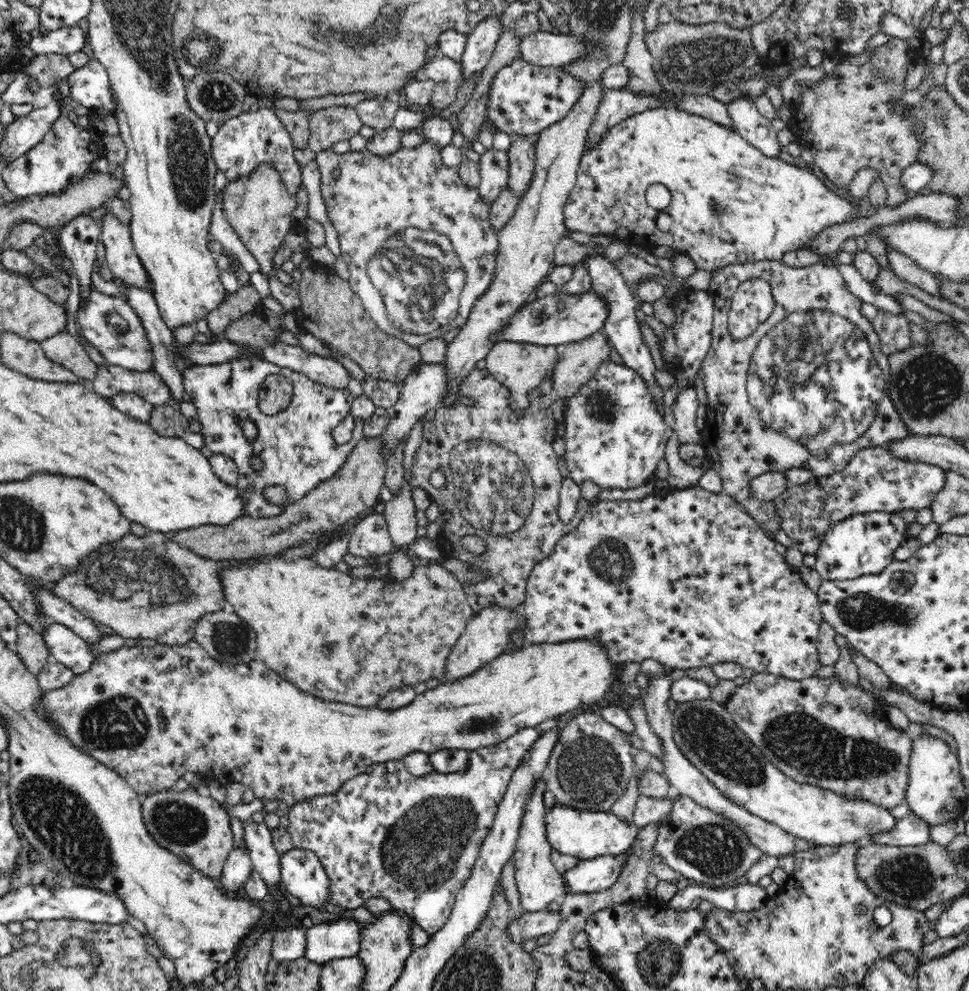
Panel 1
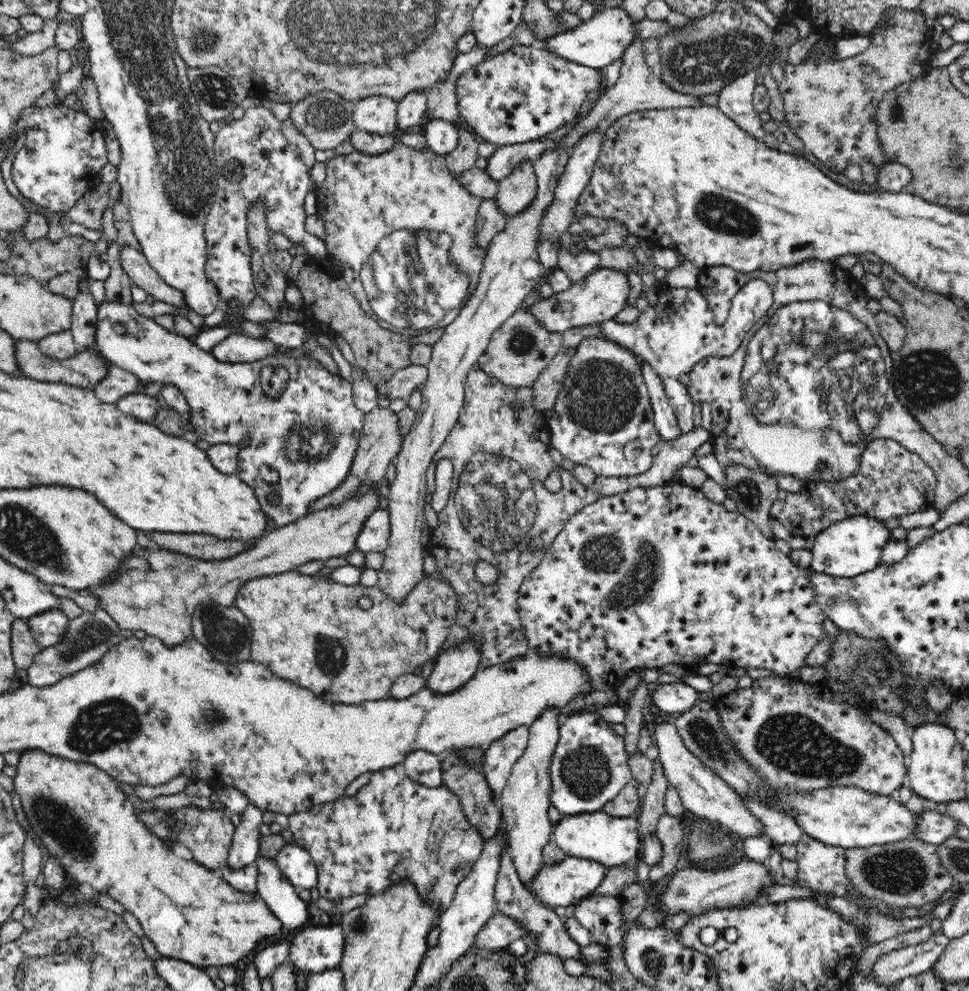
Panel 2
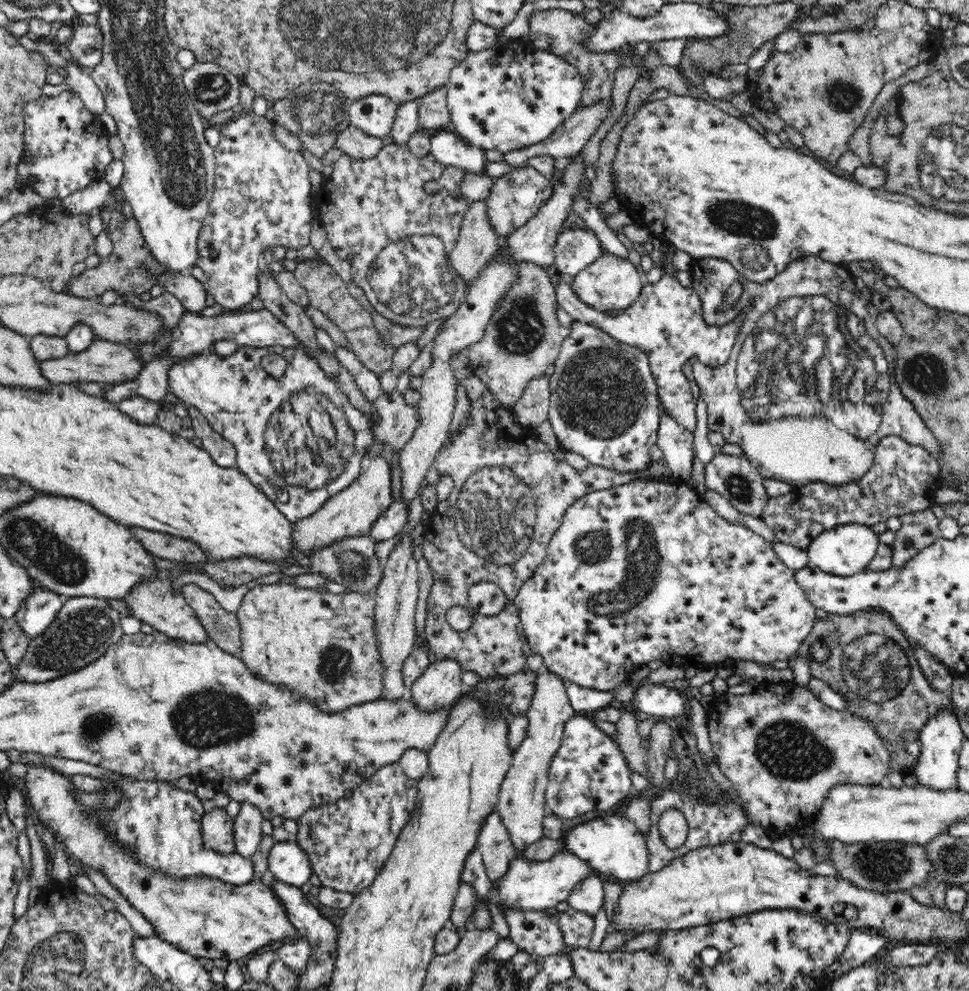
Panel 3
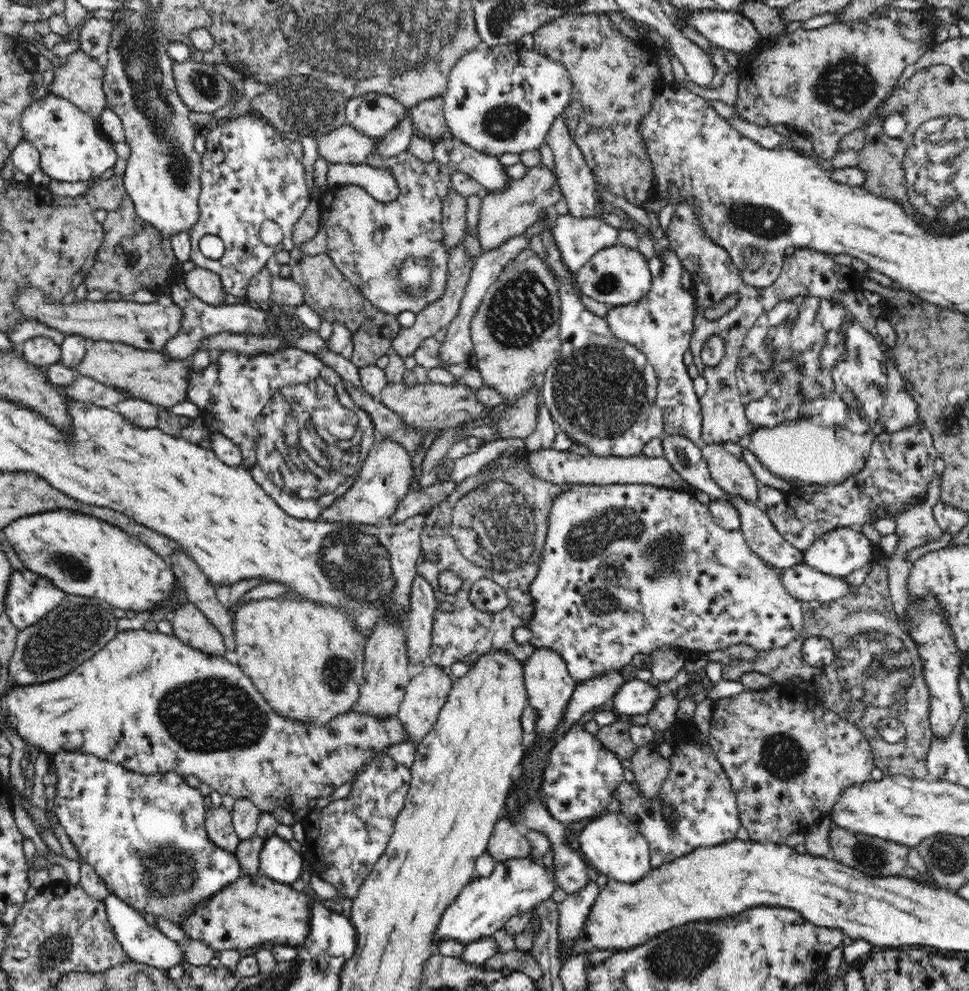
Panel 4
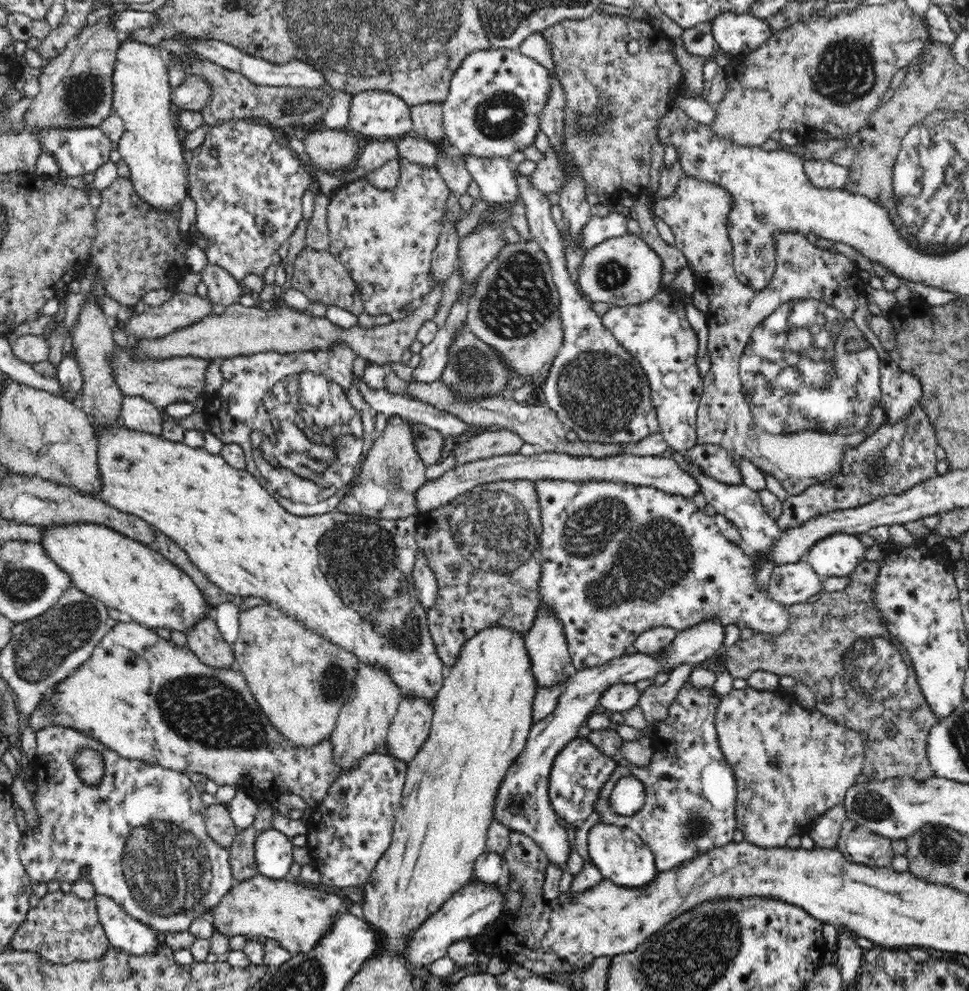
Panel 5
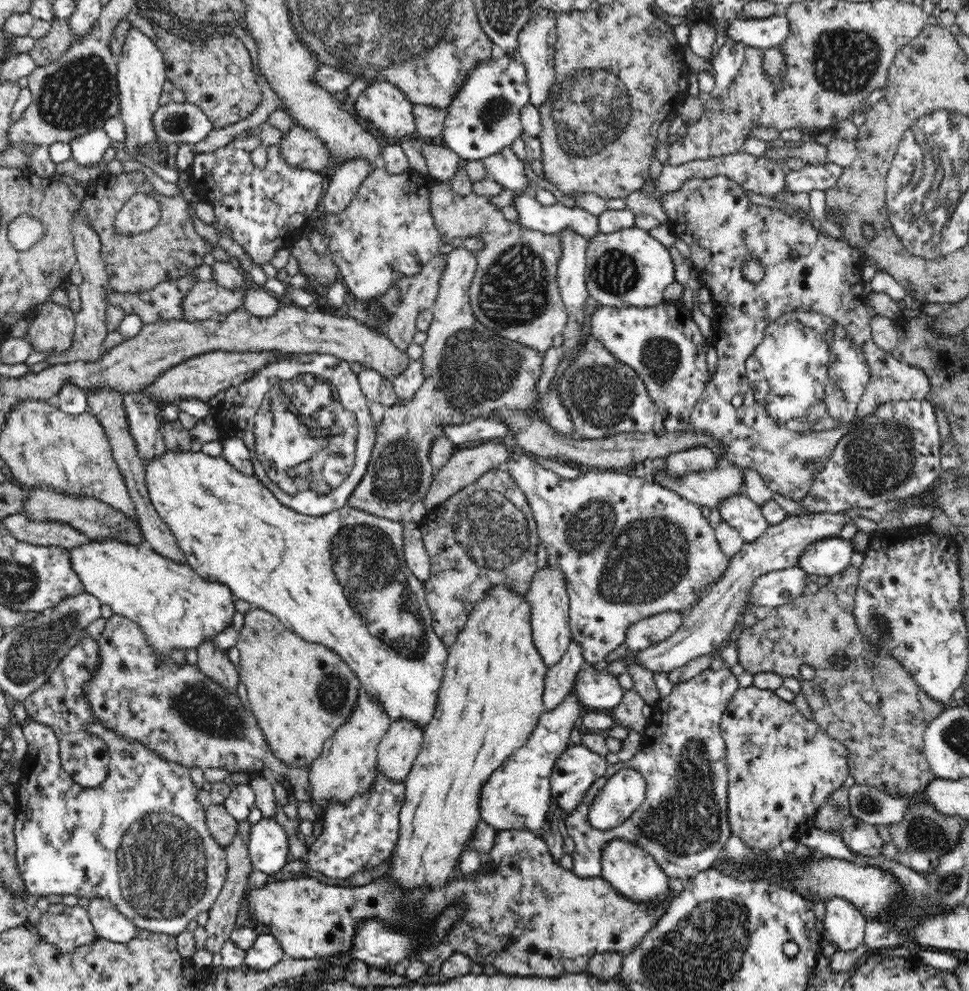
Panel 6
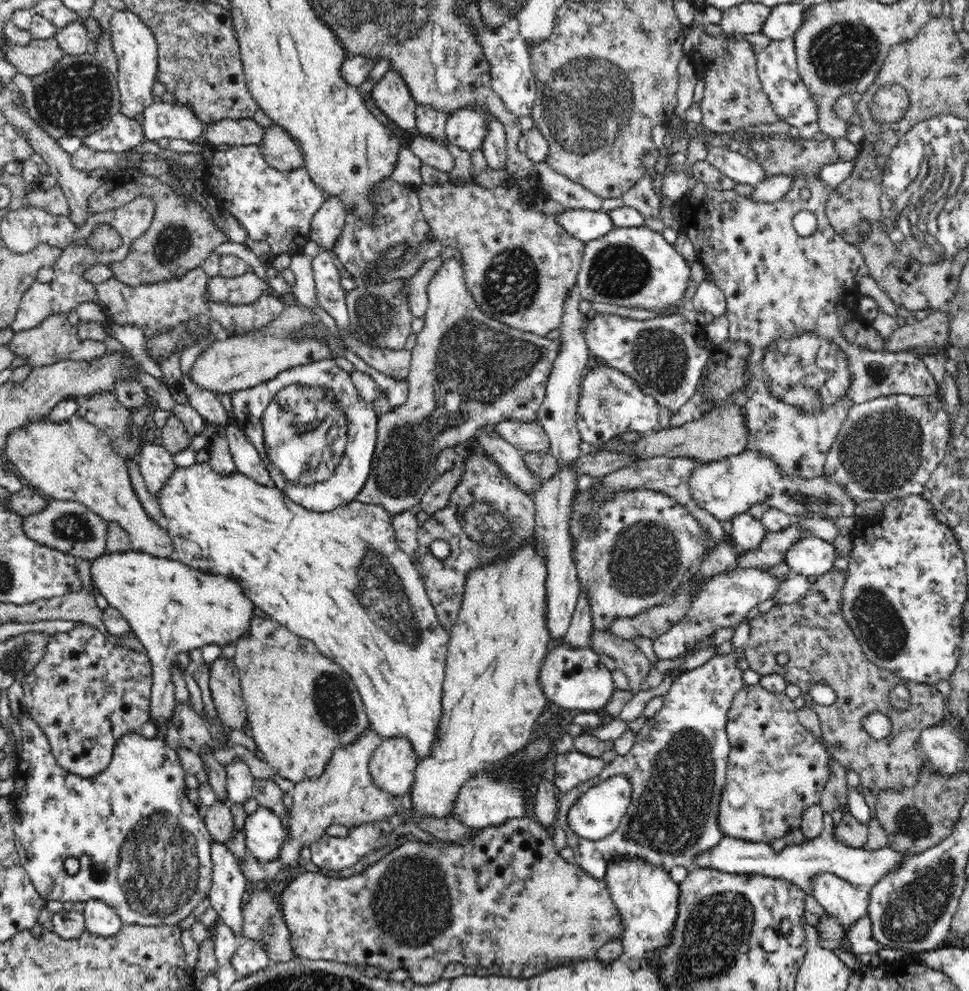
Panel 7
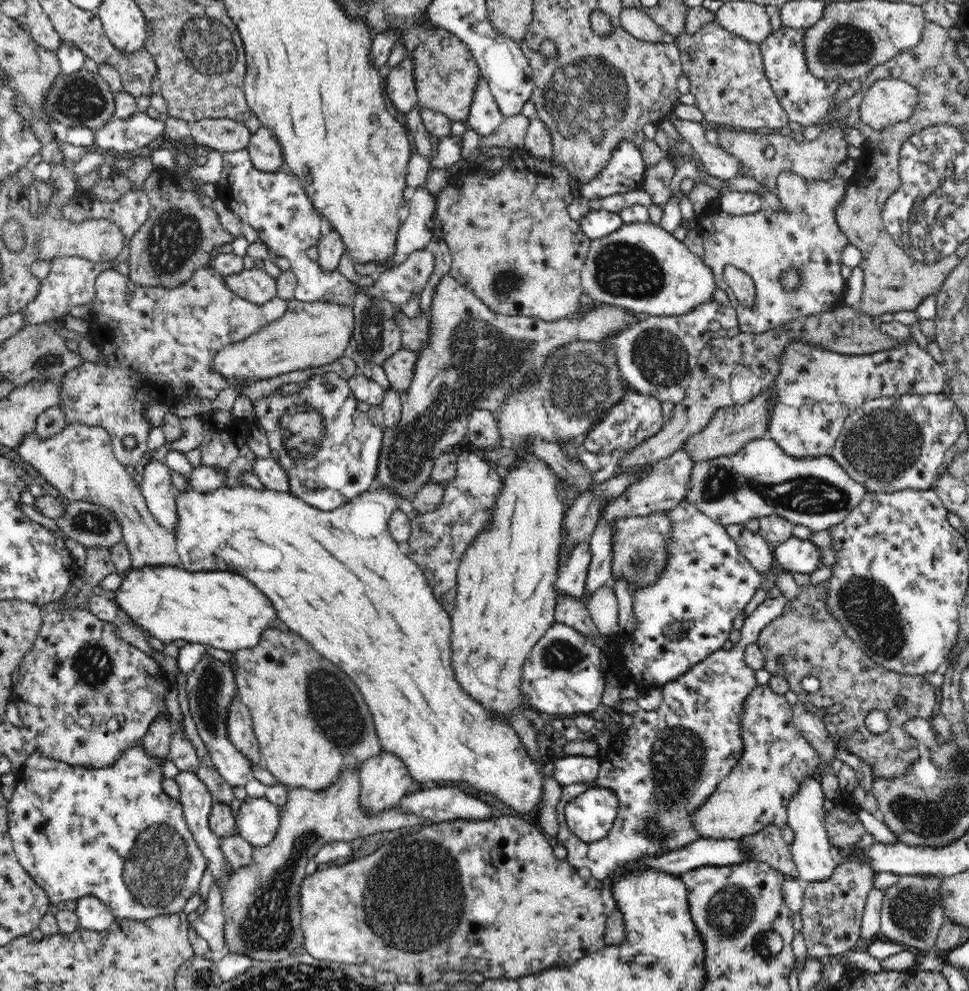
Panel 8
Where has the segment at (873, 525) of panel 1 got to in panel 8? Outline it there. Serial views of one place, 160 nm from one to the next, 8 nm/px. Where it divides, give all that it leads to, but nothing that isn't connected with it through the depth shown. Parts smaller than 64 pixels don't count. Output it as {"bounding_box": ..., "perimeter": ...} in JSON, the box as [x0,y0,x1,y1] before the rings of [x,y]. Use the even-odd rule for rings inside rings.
{"bounding_box":[773,537,822,575],"perimeter":[[[791,537],[773,551],[779,568],[802,575],[811,575],[822,566],[820,548],[810,539]]]}

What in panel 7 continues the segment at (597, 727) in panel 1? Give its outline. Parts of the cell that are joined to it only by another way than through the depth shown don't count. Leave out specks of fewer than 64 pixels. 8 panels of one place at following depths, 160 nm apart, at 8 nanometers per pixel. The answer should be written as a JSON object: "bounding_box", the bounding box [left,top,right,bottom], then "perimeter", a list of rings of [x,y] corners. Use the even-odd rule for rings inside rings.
{"bounding_box":[554,749,632,840],"perimeter":[[[575,749],[555,756],[554,786],[558,794],[567,793],[583,782],[597,777],[607,764],[600,757],[584,754]],[[625,774],[610,777],[603,783],[590,787],[575,803],[568,813],[570,828],[588,840],[606,838],[612,834],[621,823],[622,817],[627,813],[631,805],[632,783]]]}

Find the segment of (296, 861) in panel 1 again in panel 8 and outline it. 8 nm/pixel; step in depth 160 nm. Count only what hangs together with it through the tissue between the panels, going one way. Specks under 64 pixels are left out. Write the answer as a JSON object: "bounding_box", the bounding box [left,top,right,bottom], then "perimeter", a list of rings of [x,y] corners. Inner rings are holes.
{"bounding_box":[235,797,281,848],"perimeter":[[[246,797],[235,819],[238,834],[253,847],[262,848],[275,837],[280,824],[281,808],[266,797]]]}

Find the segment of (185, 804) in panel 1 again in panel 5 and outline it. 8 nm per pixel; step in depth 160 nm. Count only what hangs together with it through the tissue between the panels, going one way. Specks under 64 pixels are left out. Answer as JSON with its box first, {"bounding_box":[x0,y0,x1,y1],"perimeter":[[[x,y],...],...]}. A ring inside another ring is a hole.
{"bounding_box":[205,804,239,849],"perimeter":[[[216,804],[207,807],[205,825],[210,838],[227,849],[239,833],[225,805]]]}

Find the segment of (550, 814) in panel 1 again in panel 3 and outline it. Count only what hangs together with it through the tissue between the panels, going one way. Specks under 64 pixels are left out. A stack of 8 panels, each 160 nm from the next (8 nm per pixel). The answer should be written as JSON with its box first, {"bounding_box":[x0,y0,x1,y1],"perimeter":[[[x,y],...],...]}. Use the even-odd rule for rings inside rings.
{"bounding_box":[561,816,649,883],"perimeter":[[[599,816],[588,822],[581,822],[570,826],[561,836],[563,849],[570,851],[574,856],[585,860],[596,870],[597,875],[606,879],[613,879],[620,883],[637,881],[649,872],[649,854],[647,849],[647,840],[640,833],[638,827],[625,816]]]}

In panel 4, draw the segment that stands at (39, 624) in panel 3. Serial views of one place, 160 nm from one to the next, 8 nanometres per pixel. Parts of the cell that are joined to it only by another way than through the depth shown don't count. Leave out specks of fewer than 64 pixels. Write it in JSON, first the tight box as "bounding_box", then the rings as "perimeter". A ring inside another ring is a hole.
{"bounding_box":[5,568,65,631],"perimeter":[[[25,568],[22,572],[13,572],[5,611],[12,624],[21,631],[40,622],[65,596],[46,577]]]}

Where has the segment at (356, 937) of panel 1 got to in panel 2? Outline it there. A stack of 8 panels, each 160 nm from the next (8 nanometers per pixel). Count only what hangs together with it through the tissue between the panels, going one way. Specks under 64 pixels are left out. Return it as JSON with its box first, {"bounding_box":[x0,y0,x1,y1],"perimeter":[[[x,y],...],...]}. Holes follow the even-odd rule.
{"bounding_box":[289,925,346,973],"perimeter":[[[341,925],[312,926],[292,941],[289,962],[302,973],[320,973],[340,966],[346,935]]]}

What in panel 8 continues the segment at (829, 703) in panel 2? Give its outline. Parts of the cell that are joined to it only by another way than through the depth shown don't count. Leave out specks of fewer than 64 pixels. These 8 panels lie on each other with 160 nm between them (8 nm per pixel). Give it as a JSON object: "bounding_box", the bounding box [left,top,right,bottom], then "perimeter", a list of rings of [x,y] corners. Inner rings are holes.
{"bounding_box":[693,684,822,839],"perimeter":[[[768,684],[757,685],[746,694],[738,727],[742,740],[740,760],[693,816],[693,826],[702,838],[743,839],[768,825],[786,827],[787,806],[795,799],[802,781],[822,774],[818,770],[821,762],[818,751],[793,723],[792,704],[787,703],[784,695],[773,692]]]}

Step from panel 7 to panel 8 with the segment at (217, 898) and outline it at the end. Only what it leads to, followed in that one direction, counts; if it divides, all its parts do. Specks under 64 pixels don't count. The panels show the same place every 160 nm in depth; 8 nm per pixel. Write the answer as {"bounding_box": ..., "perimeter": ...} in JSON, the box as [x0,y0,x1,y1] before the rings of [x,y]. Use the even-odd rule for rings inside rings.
{"bounding_box":[175,772,232,896],"perimeter":[[[181,772],[175,779],[180,786],[181,796],[179,801],[182,803],[186,822],[189,829],[193,832],[194,838],[206,859],[207,868],[210,870],[214,882],[218,885],[221,896],[223,896],[223,892],[227,889],[227,880],[232,874],[232,871],[227,869],[227,858],[224,856],[224,849],[221,848],[222,838],[214,834],[209,825],[209,816],[215,799],[212,797],[210,791],[208,791],[206,785],[196,776],[196,773]]]}

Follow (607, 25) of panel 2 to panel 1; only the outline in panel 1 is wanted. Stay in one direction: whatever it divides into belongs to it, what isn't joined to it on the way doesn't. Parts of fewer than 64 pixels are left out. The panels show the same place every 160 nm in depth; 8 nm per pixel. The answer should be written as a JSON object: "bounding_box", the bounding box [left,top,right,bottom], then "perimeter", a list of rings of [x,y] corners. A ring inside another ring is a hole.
{"bounding_box":[520,31,586,67],"perimeter":[[[536,31],[521,40],[520,60],[534,66],[560,67],[575,62],[586,52],[583,38],[563,33]]]}

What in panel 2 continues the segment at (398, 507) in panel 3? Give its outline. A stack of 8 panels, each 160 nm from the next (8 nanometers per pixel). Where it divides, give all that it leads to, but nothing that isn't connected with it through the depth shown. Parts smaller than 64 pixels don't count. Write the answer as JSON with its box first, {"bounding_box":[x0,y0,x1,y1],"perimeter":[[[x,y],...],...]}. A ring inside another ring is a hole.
{"bounding_box":[355,509,391,554],"perimeter":[[[376,509],[364,522],[355,548],[366,554],[368,552],[384,552],[389,543],[391,525],[386,509]]]}

